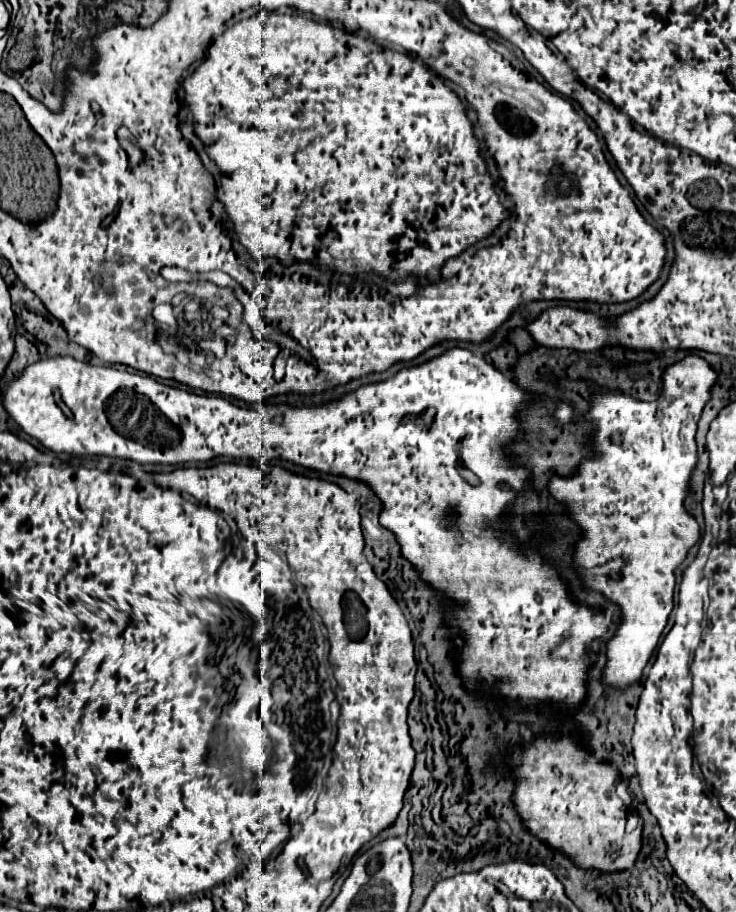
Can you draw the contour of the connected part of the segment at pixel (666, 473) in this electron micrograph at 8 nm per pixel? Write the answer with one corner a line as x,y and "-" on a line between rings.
686,356
682,362
666,368
664,372
664,390
662,390
662,396
656,400
656,402
640,402
640,400
634,400
632,396
620,392
620,390
604,390
604,388
596,388
594,390
594,398
592,398
592,410
586,414
588,420
592,420
596,424
596,436
594,436
594,448
598,450
598,458
594,460
586,460
582,462
580,466
580,472
576,476
572,476
570,480
564,480
564,478
558,478
554,476
550,480
550,486
548,486
548,492
560,500
560,502
566,502
570,508
572,508
572,518
584,528
584,540
580,540
578,548
576,548
576,562
582,564
582,570
588,570
586,576
584,576
584,582
590,586
590,576
592,572
596,574
596,582
592,584
592,588
596,588
598,592
606,592
606,596
616,602
620,608
622,608
622,624
618,626
618,632
616,636
608,642
608,648
606,648
606,654
608,654
608,664
604,668
604,682
608,686
614,686
614,688
626,688
628,684
640,680
642,676
642,670
644,666
648,664
658,640
660,640
660,634
668,622
668,616
672,612
672,606
674,606
674,600
672,600
672,594
674,594
674,570
678,568
678,564
684,562
688,550
692,548
692,544
698,542
700,538
700,530
698,530
698,522
684,510
684,498
688,496
688,480
690,480
690,474
696,466
696,426
698,426
698,420
700,420
700,414
702,414
702,408
706,406
706,402
710,400
710,388
716,380
716,372
706,364
706,360
702,360
700,356

